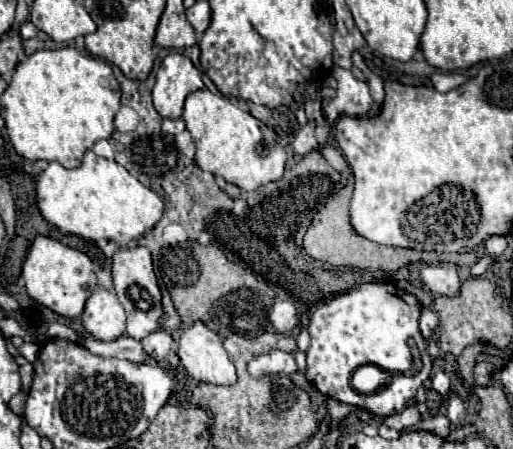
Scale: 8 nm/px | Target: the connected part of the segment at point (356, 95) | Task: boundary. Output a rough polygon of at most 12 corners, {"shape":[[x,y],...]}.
{"shape":[[333,68],[337,96],[327,104],[331,124],[363,116],[373,100],[351,70]]}

